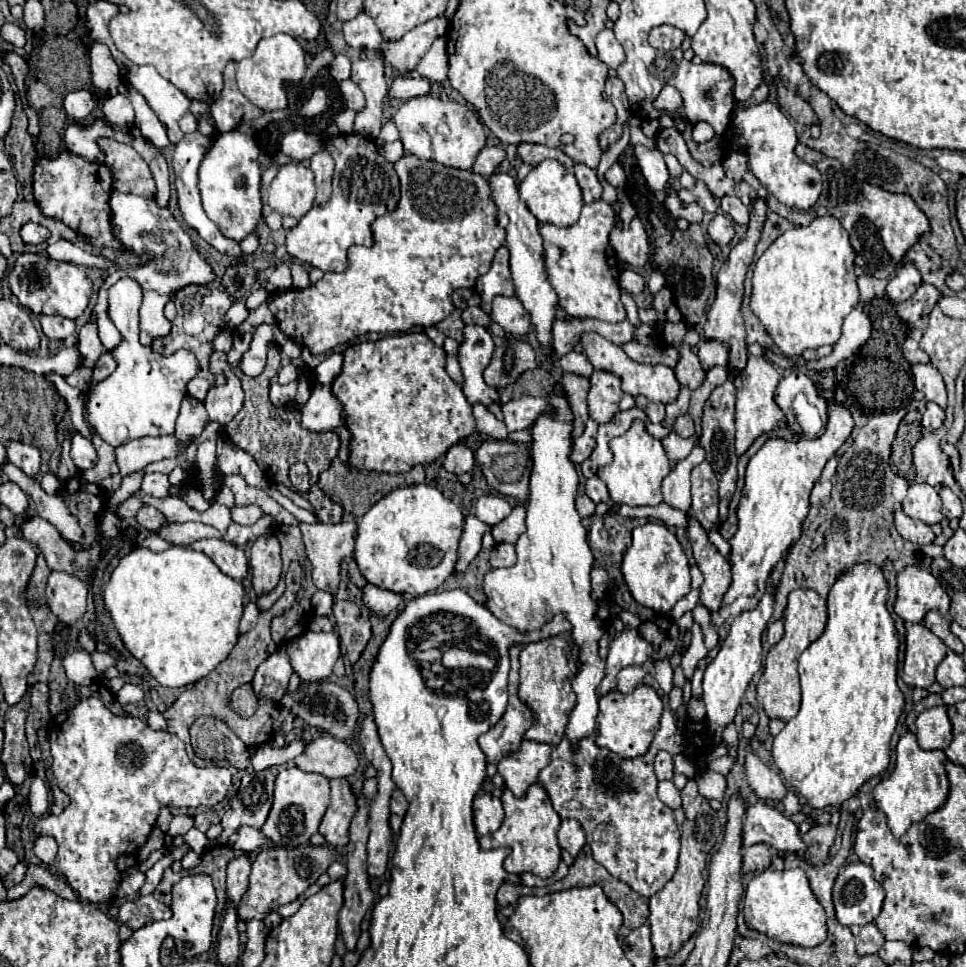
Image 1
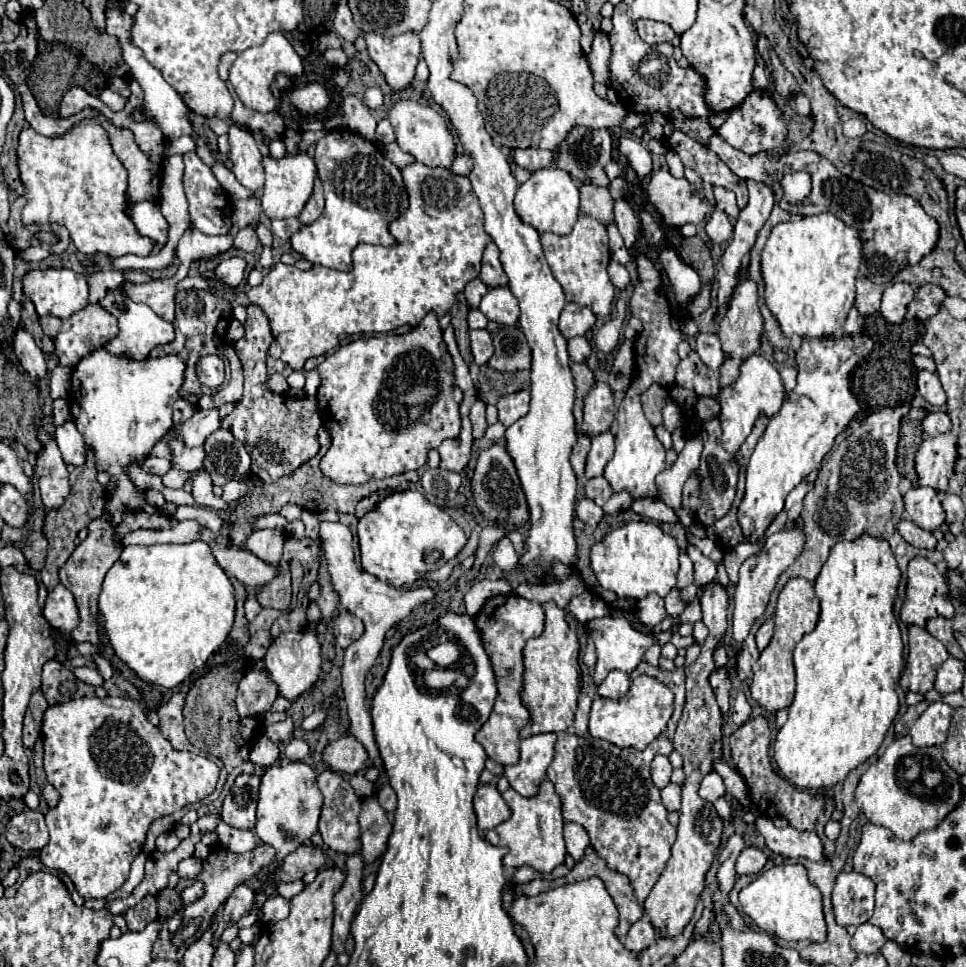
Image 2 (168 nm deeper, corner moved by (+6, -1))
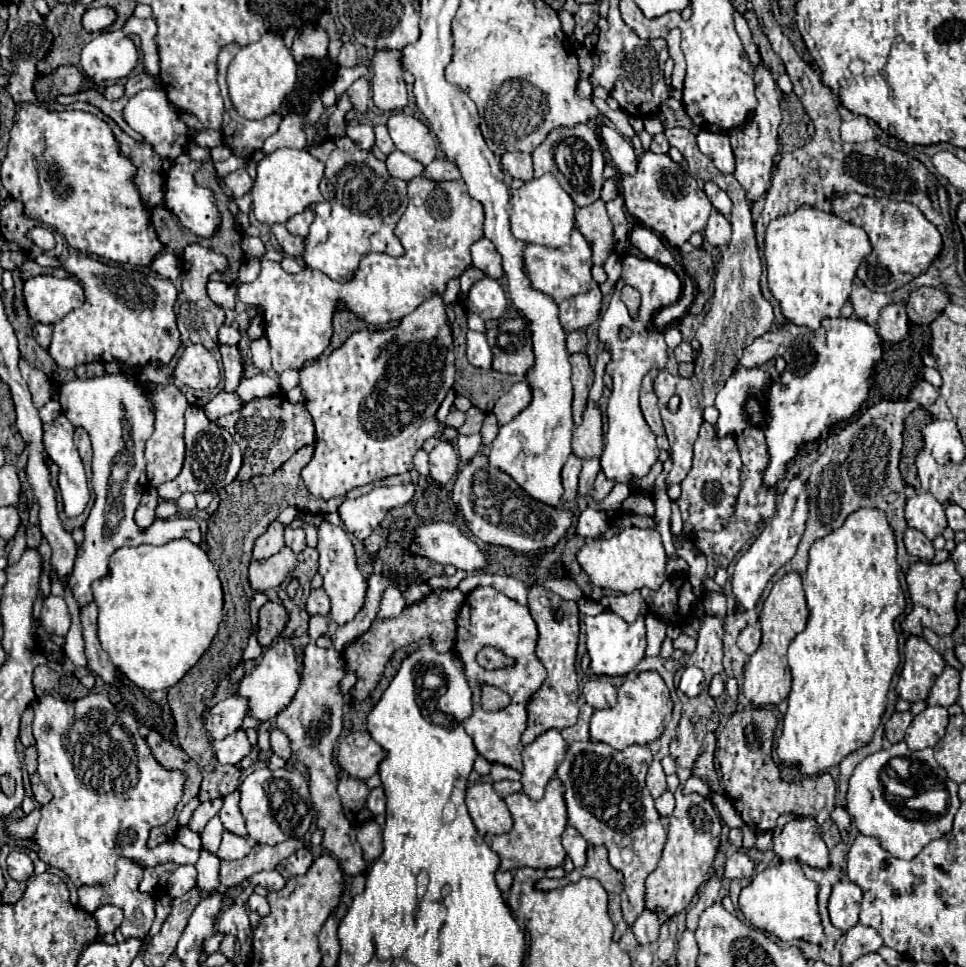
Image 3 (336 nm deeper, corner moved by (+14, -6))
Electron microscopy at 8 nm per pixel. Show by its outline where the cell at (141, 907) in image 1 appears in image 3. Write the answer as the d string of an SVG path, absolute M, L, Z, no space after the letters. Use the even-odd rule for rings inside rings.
M120 859L116 863L116 879L114 883L106 885L106 887L80 887L78 889L78 906L88 913L93 914L94 911L100 905L116 905L124 911L124 921L120 925L120 931L122 935L128 939L128 937L138 937L138 939L144 939L152 927L152 921L154 921L154 899L152 895L146 895L146 893L140 893L138 891L138 883L140 883L140 877L142 877L142 867L136 863L136 861L130 861L130 859Z

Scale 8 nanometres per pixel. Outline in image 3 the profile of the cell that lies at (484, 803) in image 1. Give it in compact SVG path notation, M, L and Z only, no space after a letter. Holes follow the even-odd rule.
M476 783L468 787L466 803L480 835L502 835L512 829L512 815L504 801L494 793L492 783Z

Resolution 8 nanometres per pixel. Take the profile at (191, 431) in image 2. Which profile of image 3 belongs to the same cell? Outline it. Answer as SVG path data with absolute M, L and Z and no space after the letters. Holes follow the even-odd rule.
M220 391L212 401L204 405L204 413L210 421L218 421L220 417L234 413L238 407L242 407L242 401L234 393L224 393Z

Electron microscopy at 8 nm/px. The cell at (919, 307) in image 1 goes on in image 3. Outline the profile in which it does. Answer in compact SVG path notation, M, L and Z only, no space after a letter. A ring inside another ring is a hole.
M920 287L910 293L906 301L906 311L910 323L916 325L930 325L950 303L948 295L934 287Z

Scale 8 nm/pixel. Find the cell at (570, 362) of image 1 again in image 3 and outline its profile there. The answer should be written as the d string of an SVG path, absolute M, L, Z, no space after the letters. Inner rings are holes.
M572 331L572 333L568 333L568 337L566 337L566 349L568 349L570 355L584 351L584 347L586 347L586 333L584 331Z

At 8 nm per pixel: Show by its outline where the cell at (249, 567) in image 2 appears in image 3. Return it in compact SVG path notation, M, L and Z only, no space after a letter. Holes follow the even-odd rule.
M284 547L280 553L264 561L250 561L248 579L254 591L268 591L278 587L284 577L296 567L296 555L290 547Z

